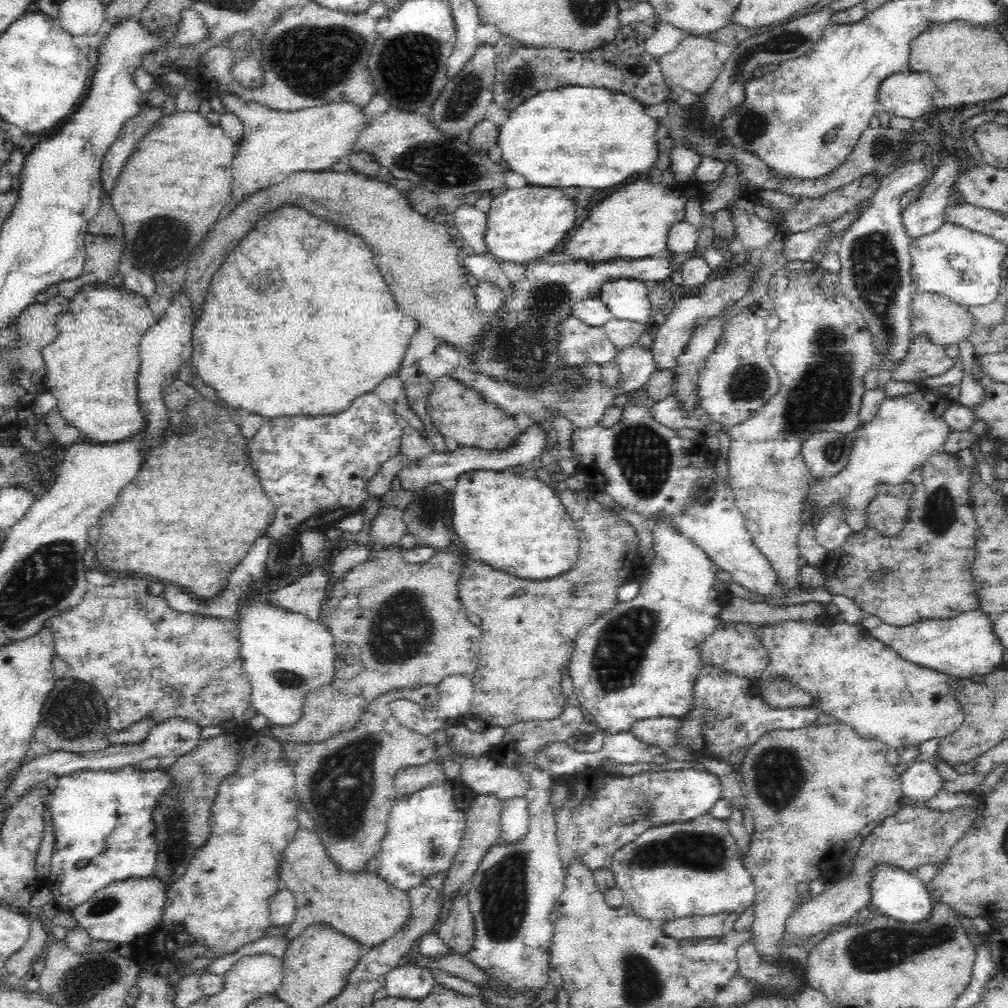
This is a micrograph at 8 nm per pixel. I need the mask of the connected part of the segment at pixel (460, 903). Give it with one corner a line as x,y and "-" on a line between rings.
457,893
452,900
448,918
434,933
446,946
464,955
474,946
475,923
467,894

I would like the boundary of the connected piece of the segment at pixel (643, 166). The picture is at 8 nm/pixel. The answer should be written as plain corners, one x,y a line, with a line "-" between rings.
564,86
556,90
545,90
544,92
532,96
524,103
520,104
510,112
506,122
499,127
497,144
502,146
500,148
502,152
502,158
505,166
508,167
509,172
520,172
524,174
530,184
534,186
580,186
580,188
608,188
608,186
614,186
614,184
620,184
624,182
628,176
634,176
634,174
644,174
648,172
656,160
658,160
658,140
656,140
656,130
658,130
658,120
650,118
646,114
646,106
640,104
632,95
622,93
619,90
606,90
603,88
590,88
587,86

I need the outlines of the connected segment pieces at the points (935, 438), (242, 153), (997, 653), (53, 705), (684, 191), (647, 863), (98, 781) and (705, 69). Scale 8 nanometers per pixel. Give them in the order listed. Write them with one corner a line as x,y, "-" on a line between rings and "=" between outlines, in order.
916,391
913,394
902,396
886,397
877,411
876,418
868,422
860,423
850,434
852,438
852,452
850,458
839,473
829,477
809,478
809,485
805,492
801,518
802,527
815,527
829,514
829,511
840,507
842,511
842,521
848,525
852,533
864,530
868,525
868,512
870,502
875,498
875,492
878,485
897,485
906,482
905,478
911,470
916,470
922,466
923,462
930,458
932,454
944,451
944,443
951,430
944,423
942,414
938,412
938,406
935,406
940,394
933,391
922,394
=
214,94
209,96
220,98
220,102
227,111
233,112
243,122
244,134
242,140
237,144
237,151
234,157
234,184
232,184
232,194
236,196
234,202
247,197
257,190
276,185
288,178
292,173
320,172
331,170
342,156
349,156
355,153
356,142
359,141
360,134
364,133
368,126
369,116
362,105
341,99
321,104
320,106
304,107
295,111
272,110
267,106
260,106
254,102
241,101
236,95
=
984,609
967,610
948,620
924,619
910,626
890,626
876,615
866,614
860,625
877,641
887,644
904,660
957,678
986,677
1003,662
1004,646
995,633
994,618
=
68,675
56,681
44,702
39,725
33,732
34,740
44,744
50,751
82,754
99,751
109,745
107,736
107,708
103,696
90,684
78,682
=
636,182
626,186
624,190
614,192
612,196
590,208
586,220
582,220
580,228
576,228
570,240
562,246
560,254
564,256
563,264
581,262
596,266
618,258
636,261
666,250
670,226
685,220
685,205
688,200
700,200
699,186
695,182
679,183
675,187
662,183
=
709,813
691,821
668,823
645,830
638,838
615,850
610,870
615,878
615,887
623,893
623,903
642,919
662,924
687,917
713,916
721,912
741,913
755,901
756,896
752,876
746,869
727,822
=
130,763
112,770
107,771
96,771
96,770
85,770
76,771
66,776
61,776
58,779
58,784
52,792
49,792
44,798
44,816
48,822
52,822
52,834
54,834
54,846
52,854
52,864
50,870
50,876
46,878
48,881
48,889
53,893
55,899
55,906
58,910
68,911
73,909
75,906
86,902
92,898
93,894
98,890
107,888
116,882
123,882
130,878
148,878
150,877
155,868
157,862
157,844
156,844
156,823
152,819
152,814
155,813
156,808
160,805
160,800
164,796
168,796
168,792
176,788
175,778
168,773
166,768
153,768
144,769
138,763
=
690,35
684,38
672,52
662,55
659,58
659,63
664,80
670,90
688,90
696,95
705,93
723,67
723,62
718,59
717,53
714,51
716,44
717,42
707,36

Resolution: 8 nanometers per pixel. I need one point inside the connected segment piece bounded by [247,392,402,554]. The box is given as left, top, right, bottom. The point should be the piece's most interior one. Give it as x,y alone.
314,468

